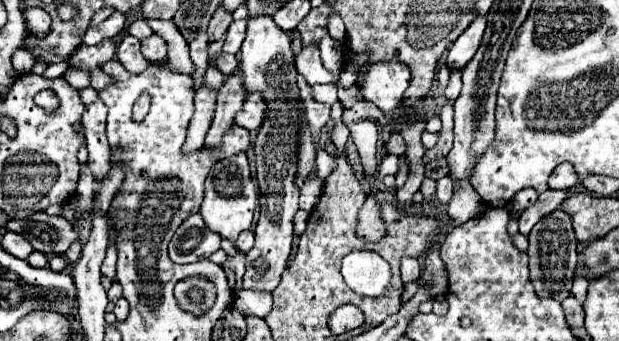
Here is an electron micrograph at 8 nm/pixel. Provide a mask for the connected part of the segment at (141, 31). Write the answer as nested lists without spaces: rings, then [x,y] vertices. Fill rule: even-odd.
[[[135,19],[135,21],[129,25],[129,35],[137,37],[137,39],[143,39],[143,37],[153,35],[153,31],[151,31],[151,27],[147,25],[145,19]]]

